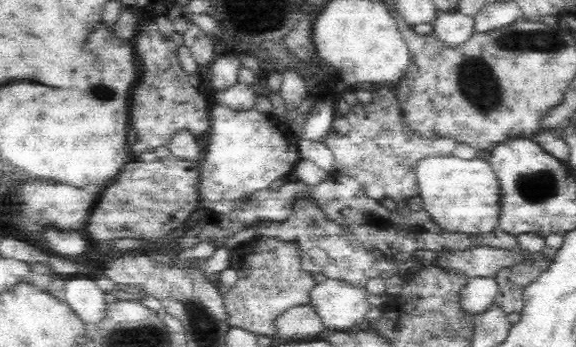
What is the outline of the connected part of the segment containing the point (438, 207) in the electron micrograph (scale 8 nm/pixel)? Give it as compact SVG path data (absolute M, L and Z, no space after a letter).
M429 156L417 162L415 178L422 209L439 232L481 236L498 228L497 177L484 159Z

